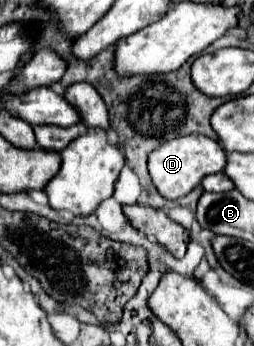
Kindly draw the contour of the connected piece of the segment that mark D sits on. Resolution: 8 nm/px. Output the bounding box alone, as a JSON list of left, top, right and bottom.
[148,135,226,199]

